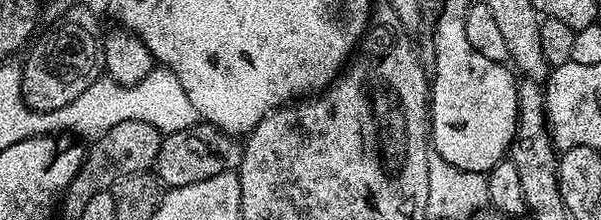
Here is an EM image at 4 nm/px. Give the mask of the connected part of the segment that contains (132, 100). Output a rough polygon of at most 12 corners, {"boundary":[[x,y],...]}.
{"boundary":[[172,70],[108,78],[38,112],[36,135],[92,142],[119,122],[168,134],[199,117]]}

